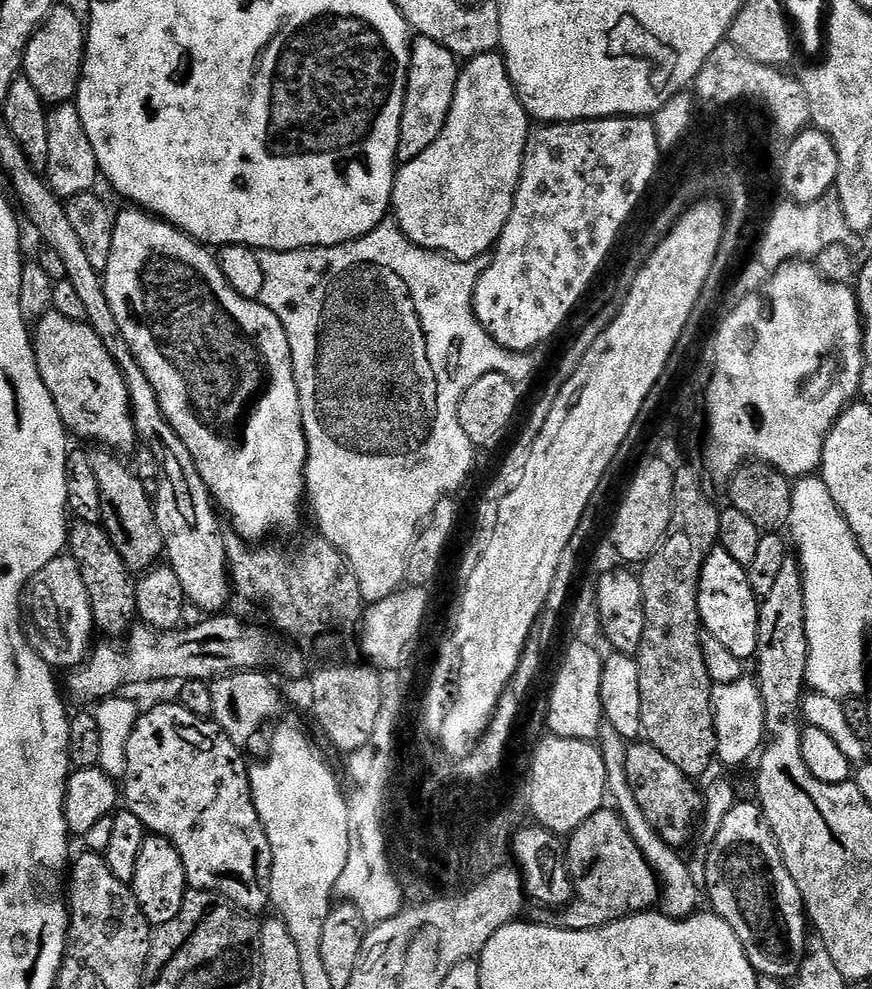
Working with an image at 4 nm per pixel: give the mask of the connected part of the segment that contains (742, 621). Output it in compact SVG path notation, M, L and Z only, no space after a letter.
M717 546L706 558L700 575L700 614L705 625L722 635L723 641L736 654L755 653L761 628L762 604L753 587L750 572L745 565L733 558L727 547Z

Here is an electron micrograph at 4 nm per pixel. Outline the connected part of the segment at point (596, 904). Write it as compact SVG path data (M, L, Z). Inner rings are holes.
M615 807L600 808L586 822L582 822L570 834L572 840L572 856L576 859L576 872L580 877L576 880L576 897L572 900L572 912L579 923L584 926L609 924L611 920L621 916L652 910L661 899L661 882L655 870L648 864L647 858L638 848L626 822Z

